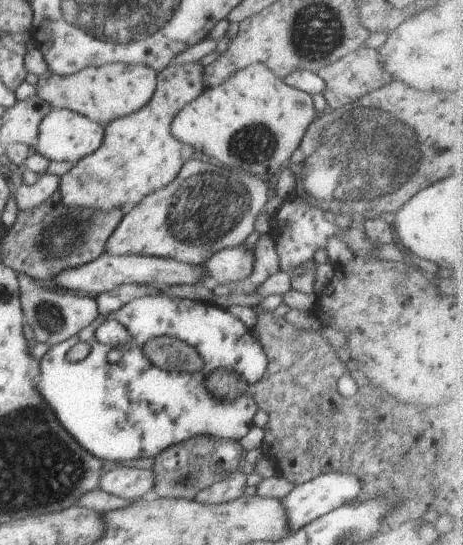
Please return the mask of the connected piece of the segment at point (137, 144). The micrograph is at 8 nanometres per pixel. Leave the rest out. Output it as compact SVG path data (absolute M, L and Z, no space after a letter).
M194 61L169 66L158 72L156 88L147 105L131 115L108 123L105 126L105 139L103 139L101 147L83 157L71 170L61 176L58 189L61 191L61 203L67 207L75 207L75 209L77 207L91 207L91 209L99 209L99 211L111 211L115 207L127 209L134 207L149 193L169 185L177 177L181 165L185 165L190 160L191 153L195 151L193 147L177 141L171 135L171 122L188 103L197 99L205 91L203 69L205 67L199 61Z

